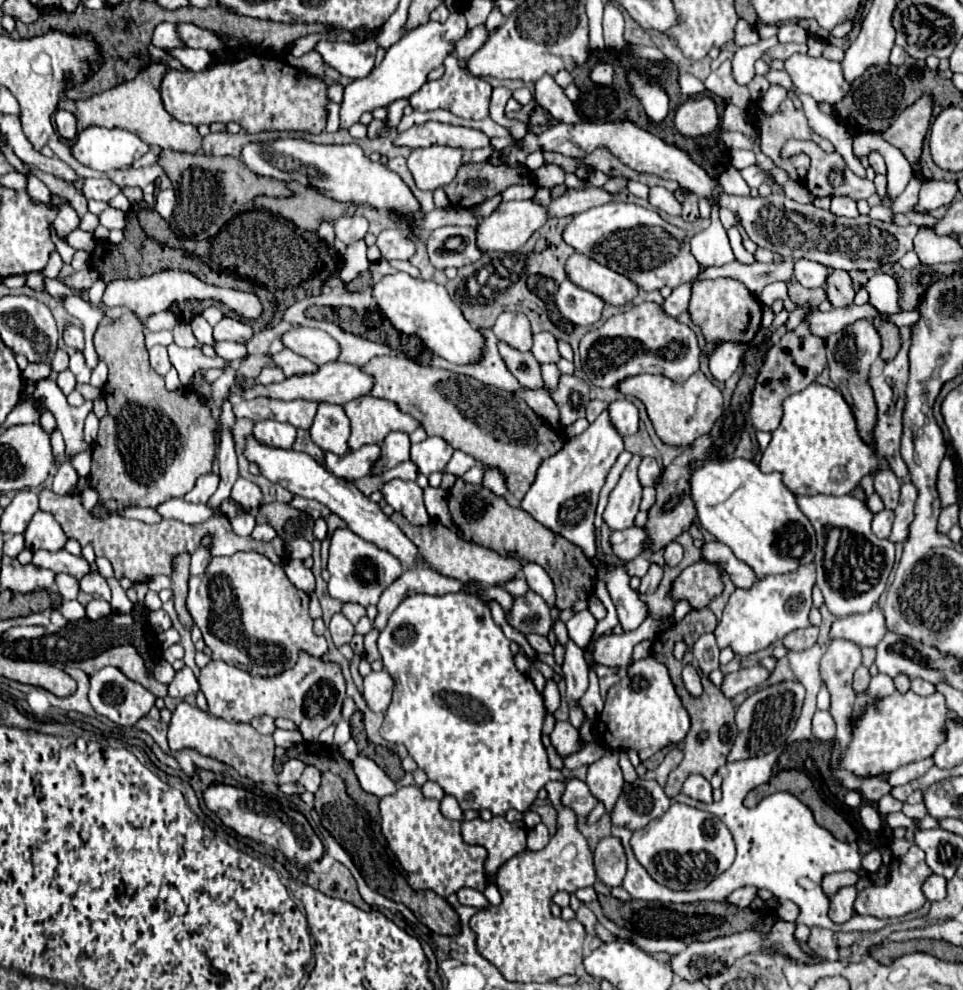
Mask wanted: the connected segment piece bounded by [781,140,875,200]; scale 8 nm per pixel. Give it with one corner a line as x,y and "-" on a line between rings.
789,140
783,146
783,156
791,156
791,154
799,154
805,152
811,158
811,170
807,174
807,190
813,196
851,196
855,200
861,198
869,198
875,192
875,184
867,178
859,178
855,176
845,160
833,152
827,154
823,152
817,144
813,142
803,142
803,140

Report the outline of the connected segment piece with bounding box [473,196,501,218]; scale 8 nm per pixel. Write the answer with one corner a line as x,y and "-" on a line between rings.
493,196
491,200
487,200
487,202
483,202
483,204
479,204
479,206
475,206
473,210
477,212
477,216
481,216
481,218
485,218
485,216
489,216
497,206
501,204
501,196

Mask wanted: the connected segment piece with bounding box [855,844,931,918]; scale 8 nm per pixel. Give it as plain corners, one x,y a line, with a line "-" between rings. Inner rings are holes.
913,844
905,856
891,860
889,870
891,870
891,878
885,886
869,886
859,892
859,896
855,900
857,914
867,914
867,916
875,916
875,918
899,918
899,916
919,910
925,904
927,898
925,898
921,886
929,878
931,868
925,864
925,852
921,852
921,848
917,848

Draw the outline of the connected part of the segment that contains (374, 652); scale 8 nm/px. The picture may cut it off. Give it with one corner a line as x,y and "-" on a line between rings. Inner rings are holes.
375,628
365,636
365,652
363,652
363,658
367,662
373,662
373,660
377,660
381,656
379,650
377,650
377,636
379,636
379,632

